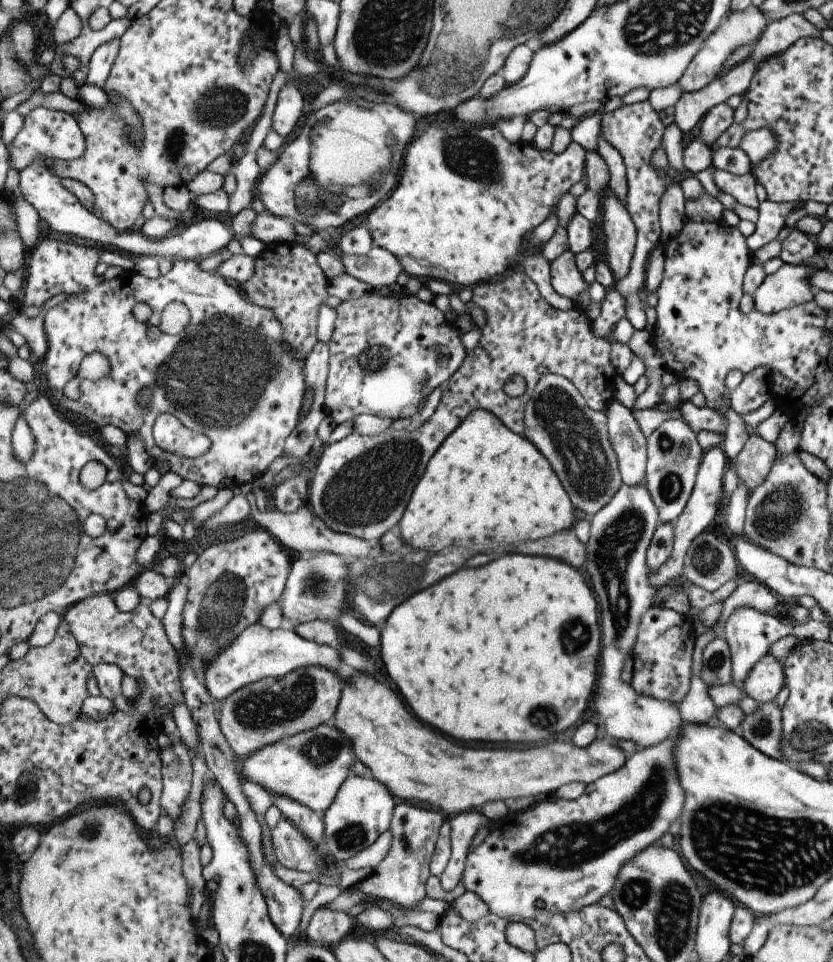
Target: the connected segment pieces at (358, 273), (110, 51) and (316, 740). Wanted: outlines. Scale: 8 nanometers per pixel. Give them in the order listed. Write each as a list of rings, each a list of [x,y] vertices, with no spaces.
[[[375,246],[367,256],[343,254],[343,264],[345,264],[345,274],[369,282],[377,290],[397,284],[399,276],[405,270],[399,256],[395,256],[389,248],[381,246]]]
[[[115,38],[107,44],[103,44],[101,48],[97,48],[93,60],[91,60],[91,70],[89,70],[89,86],[101,86],[105,88],[109,76],[111,76],[111,70],[115,68],[115,62],[119,58],[119,52],[121,52],[121,44],[123,40],[121,38]]]
[[[323,724],[311,732],[291,736],[287,740],[269,744],[267,748],[255,752],[253,756],[243,760],[243,780],[251,780],[261,784],[271,796],[289,796],[315,812],[325,814],[339,796],[339,790],[353,774],[353,762],[357,762],[357,754],[353,742],[339,730]]]

